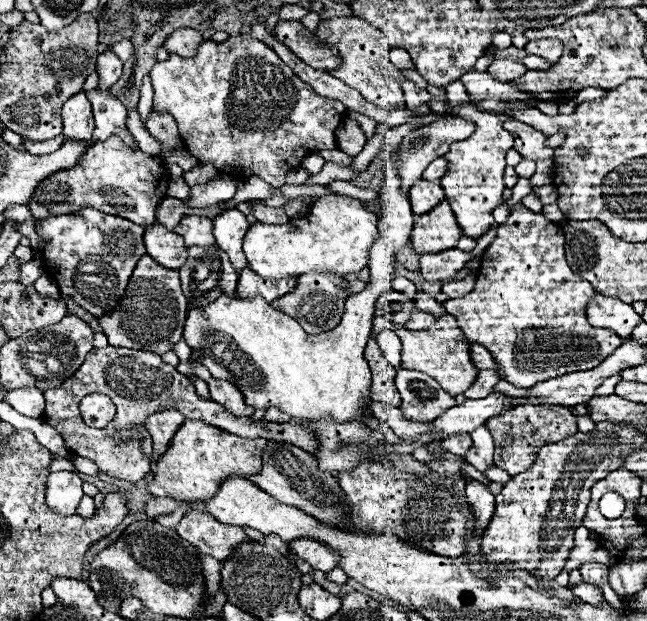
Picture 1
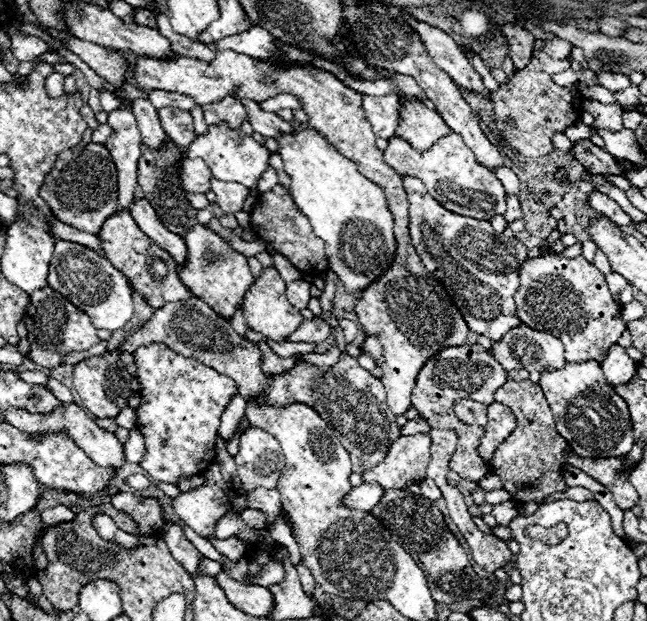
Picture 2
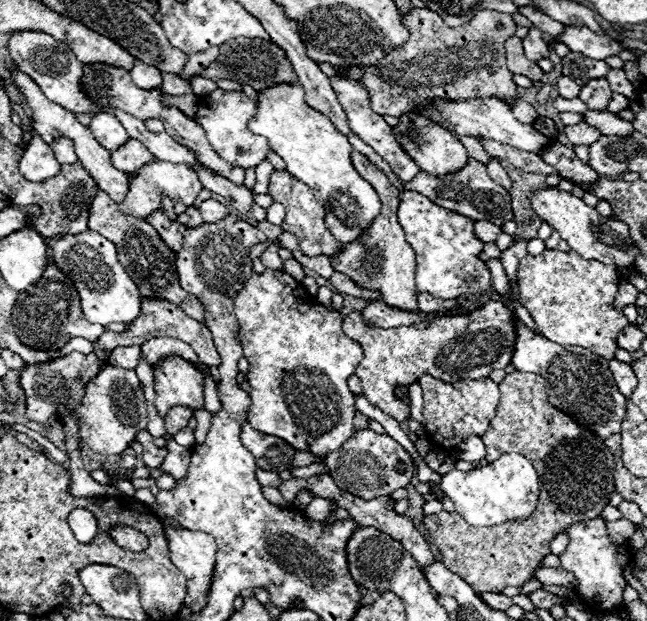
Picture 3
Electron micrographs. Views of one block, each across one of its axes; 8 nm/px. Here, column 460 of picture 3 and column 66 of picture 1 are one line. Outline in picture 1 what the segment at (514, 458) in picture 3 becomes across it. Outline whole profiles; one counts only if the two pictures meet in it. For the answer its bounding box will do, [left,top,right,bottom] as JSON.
[46,472,82,516]

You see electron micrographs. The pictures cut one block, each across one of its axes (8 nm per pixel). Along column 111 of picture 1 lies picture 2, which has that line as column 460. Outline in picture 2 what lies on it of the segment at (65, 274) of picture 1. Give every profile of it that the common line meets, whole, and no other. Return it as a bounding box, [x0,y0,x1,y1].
[402,176,528,340]

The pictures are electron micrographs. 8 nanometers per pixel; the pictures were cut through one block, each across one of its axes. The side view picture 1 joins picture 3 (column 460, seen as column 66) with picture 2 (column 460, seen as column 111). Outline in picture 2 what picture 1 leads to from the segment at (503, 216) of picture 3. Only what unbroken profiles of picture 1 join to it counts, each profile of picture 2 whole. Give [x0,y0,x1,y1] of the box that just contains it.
[384,132,506,220]

